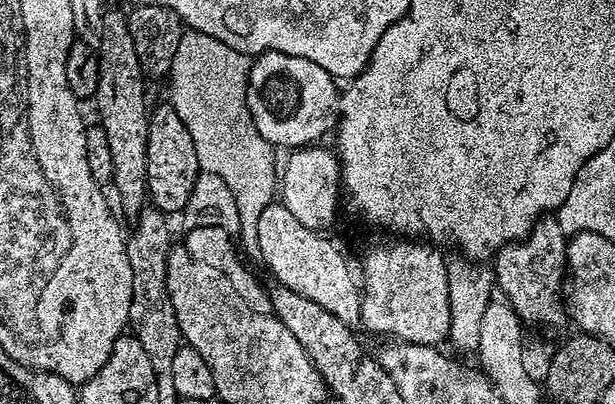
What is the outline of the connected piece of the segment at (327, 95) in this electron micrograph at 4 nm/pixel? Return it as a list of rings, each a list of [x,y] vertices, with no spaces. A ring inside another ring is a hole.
[[[267,50],[250,63],[247,71],[247,110],[257,132],[273,148],[298,148],[318,143],[322,139],[319,137],[330,130],[332,133],[341,110],[341,90],[336,79],[332,78],[329,72],[325,72],[321,64],[313,64],[313,60],[305,60],[301,56],[289,56],[285,52]]]

